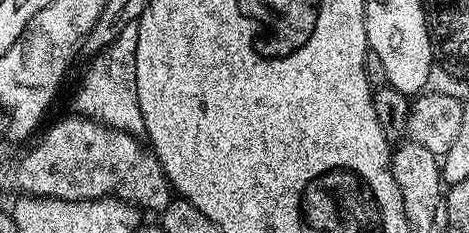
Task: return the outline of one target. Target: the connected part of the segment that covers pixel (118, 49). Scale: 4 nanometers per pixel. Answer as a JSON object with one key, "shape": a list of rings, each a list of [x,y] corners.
{"shape":[[[138,25],[123,26],[113,40],[105,49],[99,51],[90,59],[91,67],[87,70],[87,75],[83,78],[83,83],[79,86],[79,91],[75,94],[75,106],[80,115],[84,118],[91,118],[94,122],[101,122],[104,126],[112,126],[115,130],[124,130],[126,134],[136,136],[145,135],[145,120],[141,116],[141,108],[137,104],[137,32]]]}

